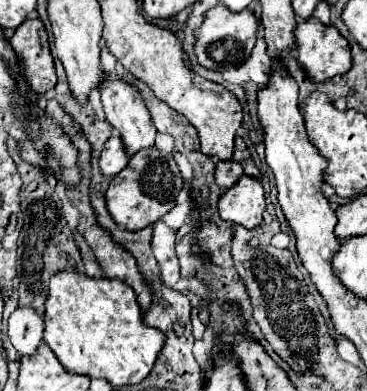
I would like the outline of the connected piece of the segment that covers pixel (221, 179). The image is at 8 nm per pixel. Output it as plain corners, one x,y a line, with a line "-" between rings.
220,161
216,165
216,183
222,189
230,189
242,177
242,165
236,161

